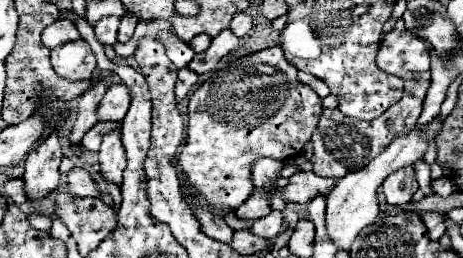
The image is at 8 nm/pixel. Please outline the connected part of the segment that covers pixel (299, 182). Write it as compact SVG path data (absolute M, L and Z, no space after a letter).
M299 171L299 173L293 173L289 177L289 183L287 187L281 189L281 197L285 201L295 201L295 203L307 203L311 201L311 197L315 195L325 195L329 193L331 185L335 181L333 179L325 179L325 177L319 177L315 173L305 173L305 171Z

